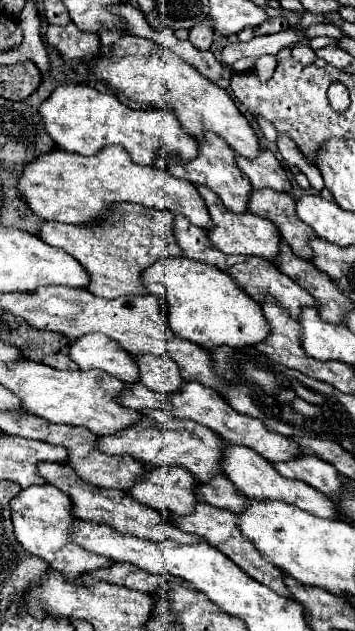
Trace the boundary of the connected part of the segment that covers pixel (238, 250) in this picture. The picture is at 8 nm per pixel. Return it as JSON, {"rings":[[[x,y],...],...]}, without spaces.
{"rings":[[[198,188],[200,196],[206,200],[206,206],[208,206],[208,212],[214,220],[214,228],[208,230],[208,236],[210,236],[210,242],[214,244],[214,248],[222,250],[224,254],[246,254],[246,256],[260,256],[268,262],[276,262],[276,256],[278,256],[278,246],[280,246],[280,232],[278,228],[266,220],[266,218],[260,218],[260,216],[254,216],[252,212],[246,212],[246,214],[234,214],[230,210],[226,210],[222,206],[222,200],[208,188]]]}

